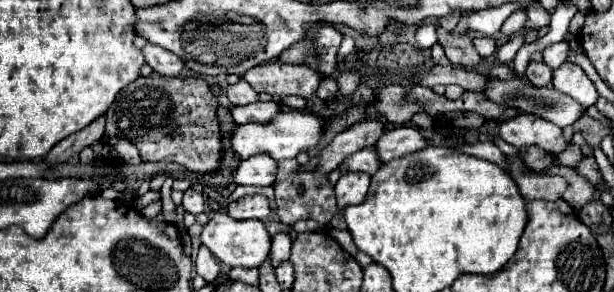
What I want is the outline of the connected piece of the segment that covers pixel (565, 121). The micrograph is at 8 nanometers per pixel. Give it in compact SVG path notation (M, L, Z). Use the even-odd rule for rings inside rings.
M524 43L522 49L516 53L514 57L514 65L512 65L512 77L510 79L500 79L500 77L490 77L488 79L488 89L486 89L486 97L496 101L498 105L504 105L504 107L510 107L510 109L516 109L516 111L522 111L522 113L528 113L528 115L538 115L542 119L548 119L552 121L554 125L558 127L566 127L566 125L572 125L576 123L584 113L586 113L586 107L582 107L576 99L556 91L552 85L548 87L536 87L532 85L530 81L526 81L526 65L530 61L530 55L532 55L532 45L530 43Z

